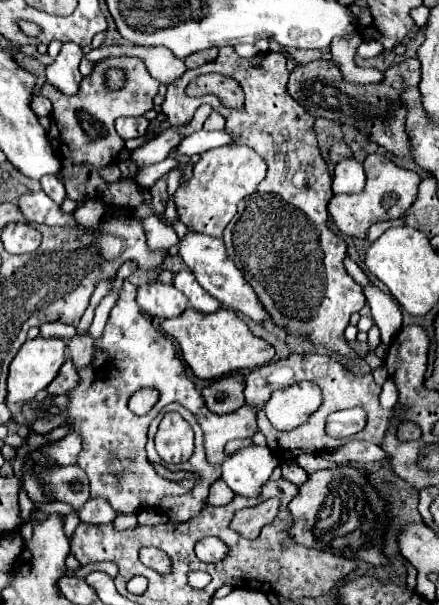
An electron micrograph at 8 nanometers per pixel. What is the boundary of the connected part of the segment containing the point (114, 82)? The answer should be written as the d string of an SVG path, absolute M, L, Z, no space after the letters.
M108 68L104 74L104 86L108 90L122 90L126 84L126 74L122 68Z

